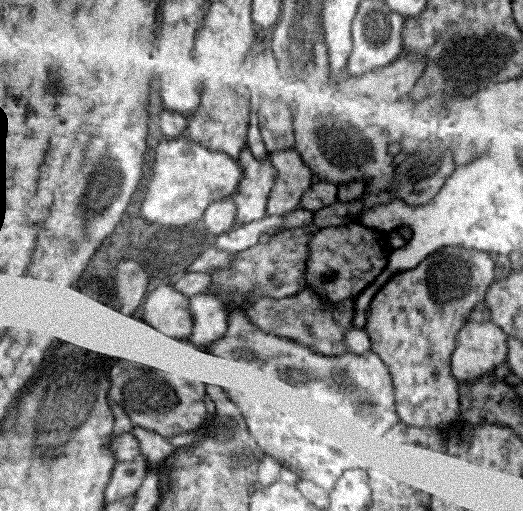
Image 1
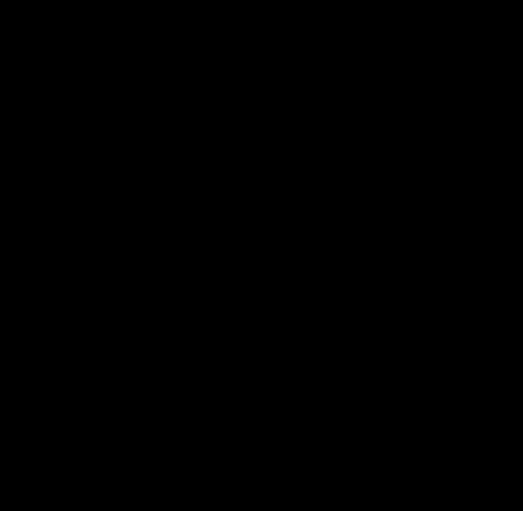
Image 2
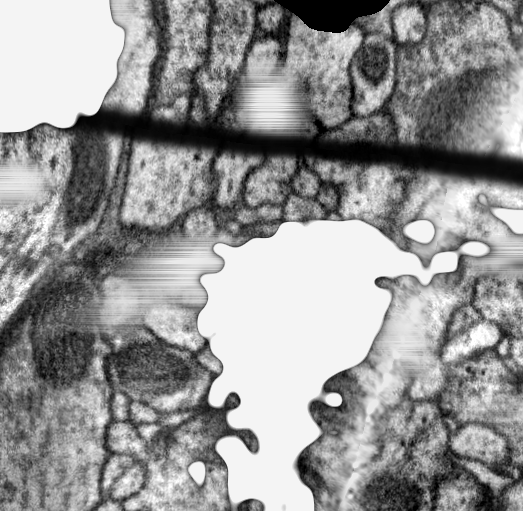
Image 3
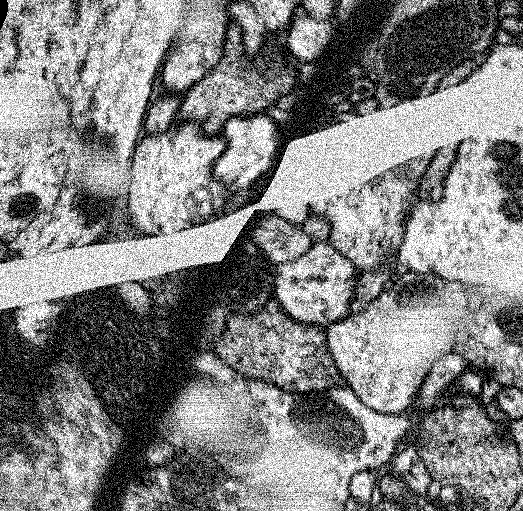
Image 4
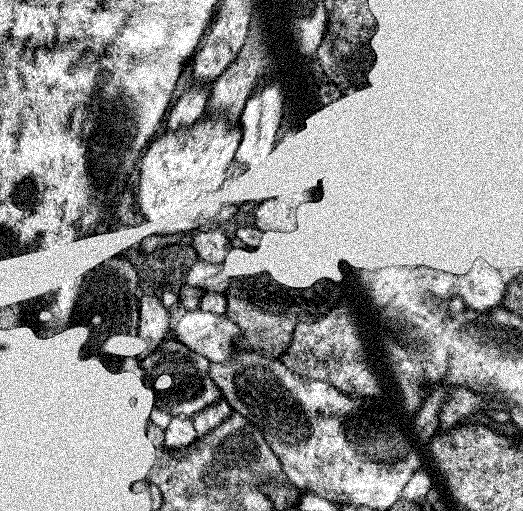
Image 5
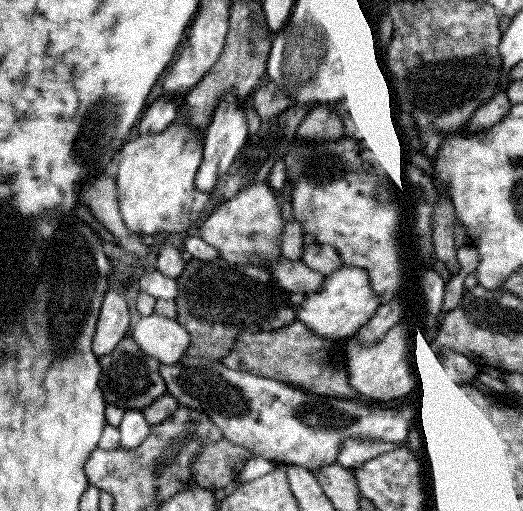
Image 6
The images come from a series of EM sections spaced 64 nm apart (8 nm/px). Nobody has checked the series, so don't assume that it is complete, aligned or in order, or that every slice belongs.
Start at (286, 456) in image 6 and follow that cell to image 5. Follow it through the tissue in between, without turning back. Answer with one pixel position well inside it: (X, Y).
(359, 457)

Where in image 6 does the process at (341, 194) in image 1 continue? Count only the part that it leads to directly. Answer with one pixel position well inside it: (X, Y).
(321, 258)

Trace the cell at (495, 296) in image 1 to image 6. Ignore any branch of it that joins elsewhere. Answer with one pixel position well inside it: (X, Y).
(492, 331)

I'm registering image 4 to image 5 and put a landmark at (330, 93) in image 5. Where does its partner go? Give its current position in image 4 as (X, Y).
(363, 85)

